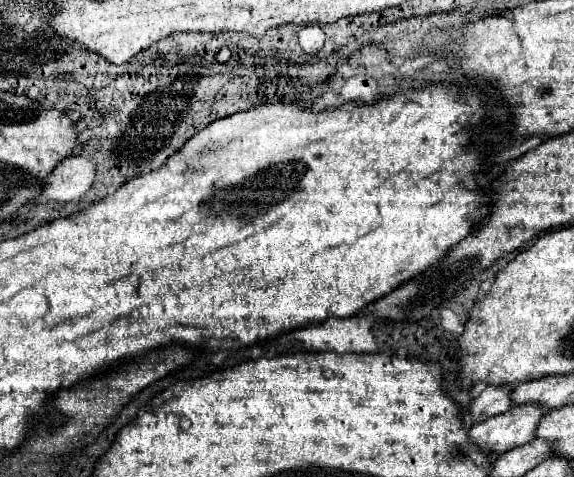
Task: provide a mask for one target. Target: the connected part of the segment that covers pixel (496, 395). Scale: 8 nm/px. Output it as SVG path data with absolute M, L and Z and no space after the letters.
M489 384L471 404L469 412L473 414L475 420L483 420L483 418L491 418L495 414L503 414L505 410L513 408L513 400L511 400L511 392L513 386L509 384L501 384L501 386L493 386Z

